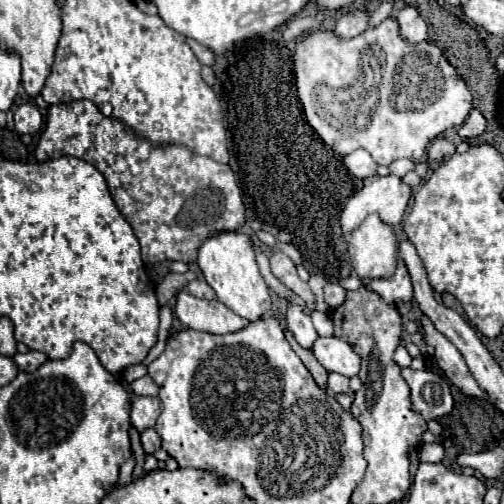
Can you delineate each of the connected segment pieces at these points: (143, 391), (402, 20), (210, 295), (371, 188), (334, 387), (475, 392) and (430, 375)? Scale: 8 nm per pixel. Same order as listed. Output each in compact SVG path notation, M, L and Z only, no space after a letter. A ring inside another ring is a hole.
M145 375L145 377L141 377L141 379L131 383L131 391L135 395L151 395L151 397L155 397L159 393L159 387L157 387L157 383L149 375Z
M405 5L399 13L397 13L397 21L401 25L401 35L411 41L411 43L419 43L419 41L427 41L429 33L427 33L427 23L421 17L419 9L413 5Z
M195 279L187 285L187 293L201 299L215 299L215 291L205 283L205 279Z
M393 173L365 181L365 187L349 199L341 213L343 235L349 235L369 213L379 213L387 225L401 223L409 197L411 187Z
M329 373L327 391L333 393L333 395L335 395L335 393L351 393L351 391L349 391L349 377L337 375L337 373Z
M427 317L421 319L421 325L423 325L425 341L435 347L435 359L437 359L439 367L445 371L447 379L455 387L459 387L465 395L471 395L471 397L477 397L477 399L491 403L489 395L485 395L485 391L481 391L481 387L477 387L477 381L473 379L473 375L469 375L469 369L467 369L463 355L433 327L433 323Z
M405 367L403 379L411 387L413 409L419 411L427 421L437 419L453 409L449 383L441 375L427 369L415 371L411 367Z

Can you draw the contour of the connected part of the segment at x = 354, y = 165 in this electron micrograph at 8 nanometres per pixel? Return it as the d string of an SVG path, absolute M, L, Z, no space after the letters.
M357 149L349 155L343 157L343 165L347 167L349 173L353 173L359 179L367 179L373 177L377 171L377 163L371 159L371 155L365 149Z

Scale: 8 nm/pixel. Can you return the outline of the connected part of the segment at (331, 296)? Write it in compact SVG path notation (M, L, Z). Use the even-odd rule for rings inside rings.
M327 283L327 291L325 291L323 297L325 297L325 303L329 307L339 307L343 303L343 299L345 299L345 289L335 285L335 283Z

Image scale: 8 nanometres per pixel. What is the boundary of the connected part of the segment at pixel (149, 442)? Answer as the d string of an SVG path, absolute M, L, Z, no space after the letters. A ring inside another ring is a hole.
M149 427L149 429L145 429L145 431L141 433L141 443L143 443L145 453L153 453L155 449L161 447L161 437L157 435L157 431L155 431L153 427Z

